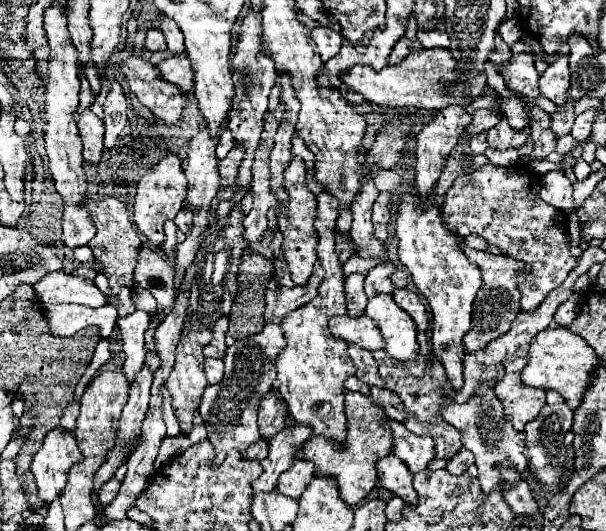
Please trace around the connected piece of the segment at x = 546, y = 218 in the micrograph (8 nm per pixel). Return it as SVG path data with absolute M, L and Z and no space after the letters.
M486 164L470 174L458 176L446 192L442 206L444 224L450 230L460 232L460 236L482 236L488 246L500 248L504 256L520 260L530 268L516 276L524 312L540 306L544 298L566 280L568 272L576 268L576 258L570 254L566 234L566 216L558 208L540 200L538 192L540 178L530 168L520 164Z

